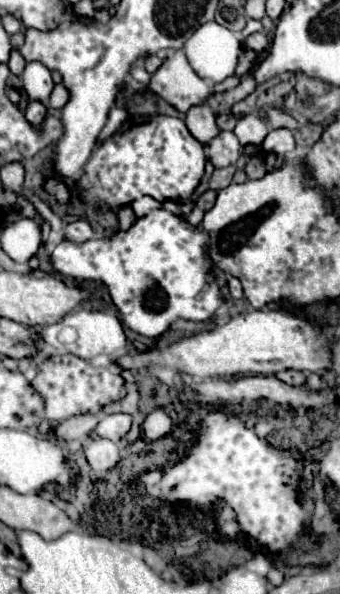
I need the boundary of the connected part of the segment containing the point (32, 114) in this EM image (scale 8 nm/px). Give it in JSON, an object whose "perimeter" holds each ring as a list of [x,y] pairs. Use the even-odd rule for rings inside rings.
{"perimeter":[[[28,101],[24,107],[24,115],[34,127],[40,127],[46,117],[46,105],[40,101]]]}

